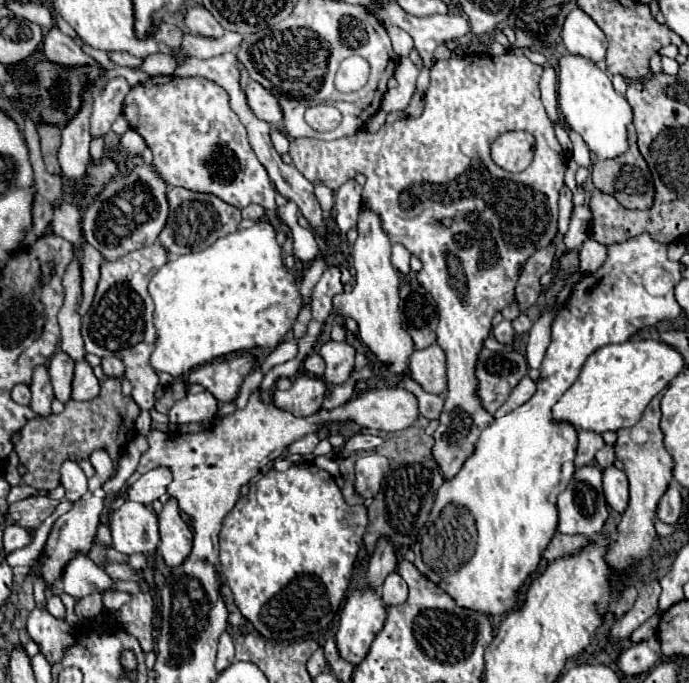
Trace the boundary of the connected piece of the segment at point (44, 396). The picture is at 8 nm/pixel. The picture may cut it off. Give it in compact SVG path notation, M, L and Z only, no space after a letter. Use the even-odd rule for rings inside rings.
M37 367L35 373L33 373L33 381L31 381L31 409L39 415L39 417L45 417L45 415L51 415L51 401L55 399L53 395L53 387L51 387L51 381L49 381L49 375L47 375L47 367Z

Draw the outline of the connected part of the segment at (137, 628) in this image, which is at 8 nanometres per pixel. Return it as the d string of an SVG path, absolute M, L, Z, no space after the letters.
M113 580L111 591L127 591L131 593L131 601L123 605L121 613L121 627L129 633L133 633L143 651L149 653L153 649L153 637L151 637L151 621L153 621L153 599L149 593L139 591L135 581Z

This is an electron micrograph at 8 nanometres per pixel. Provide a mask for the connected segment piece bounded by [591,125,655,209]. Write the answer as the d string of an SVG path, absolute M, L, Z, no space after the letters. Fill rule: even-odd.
M629 125L627 141L629 141L629 149L623 155L619 155L617 159L599 159L591 165L593 185L603 193L613 195L627 209L649 209L653 203L653 195L655 195L653 177L651 177L651 171L649 171L645 159L641 157L639 149L637 149L637 137L635 137L633 125Z

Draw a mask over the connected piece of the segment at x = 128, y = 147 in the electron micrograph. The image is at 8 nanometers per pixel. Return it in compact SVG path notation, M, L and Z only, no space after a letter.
M130 128L120 139L119 148L127 155L141 155L146 149L143 138L132 128Z

